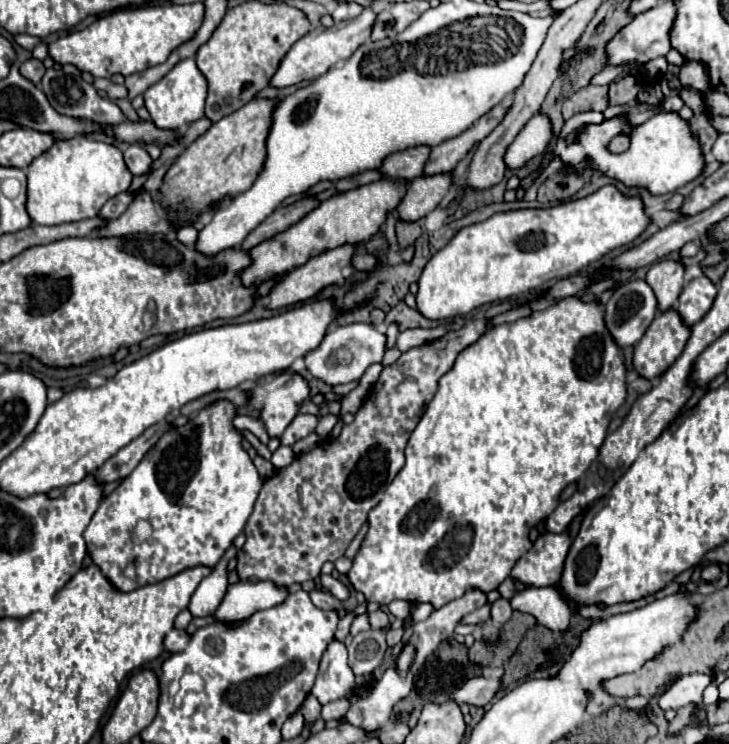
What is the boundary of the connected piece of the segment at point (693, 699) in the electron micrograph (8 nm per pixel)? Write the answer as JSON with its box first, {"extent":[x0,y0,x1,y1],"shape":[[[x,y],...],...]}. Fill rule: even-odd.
{"extent":[659,674,713,710],"shape":[[[685,674],[675,680],[671,688],[659,698],[659,706],[663,710],[679,710],[687,704],[699,704],[705,686],[713,680],[711,674]]]}

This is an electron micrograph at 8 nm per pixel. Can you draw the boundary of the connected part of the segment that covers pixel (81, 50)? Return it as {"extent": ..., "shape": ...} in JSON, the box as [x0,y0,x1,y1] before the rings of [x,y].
{"extent":[49,4,203,78],"shape":[[[185,4],[185,6],[169,6],[169,8],[141,8],[141,10],[131,10],[131,12],[117,12],[105,18],[99,18],[97,22],[93,22],[91,26],[71,32],[67,36],[61,36],[57,40],[53,40],[49,44],[49,56],[59,62],[59,64],[73,64],[77,66],[81,72],[89,72],[95,78],[111,78],[113,74],[135,74],[141,72],[145,68],[151,68],[155,64],[161,64],[169,58],[169,54],[181,46],[183,42],[187,42],[189,38],[195,36],[195,32],[199,30],[203,20],[203,4]]]}

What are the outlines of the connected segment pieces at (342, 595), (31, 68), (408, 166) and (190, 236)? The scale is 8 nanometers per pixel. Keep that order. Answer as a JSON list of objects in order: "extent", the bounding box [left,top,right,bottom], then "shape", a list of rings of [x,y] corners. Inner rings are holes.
[{"extent":[321,574,351,602],"shape":[[[321,574],[321,578],[323,578],[323,586],[325,586],[325,590],[329,590],[337,600],[345,602],[345,600],[351,596],[351,588],[349,588],[347,584],[339,582],[337,578],[327,576],[327,574]]]},{"extent":[19,58,45,84],"shape":[[[31,58],[31,60],[27,60],[27,62],[23,62],[23,64],[19,66],[19,72],[21,72],[27,80],[31,80],[33,84],[39,84],[41,78],[43,78],[43,74],[45,74],[45,66],[43,66],[41,60]]]},{"extent":[379,146,429,180],"shape":[[[415,146],[411,150],[401,150],[395,154],[389,154],[383,160],[383,166],[379,168],[381,174],[387,174],[389,178],[405,178],[415,180],[423,174],[423,164],[429,158],[429,146]]]},{"extent":[177,226,197,248],"shape":[[[183,226],[177,230],[177,240],[189,248],[193,248],[195,240],[197,240],[197,230],[193,226]]]}]

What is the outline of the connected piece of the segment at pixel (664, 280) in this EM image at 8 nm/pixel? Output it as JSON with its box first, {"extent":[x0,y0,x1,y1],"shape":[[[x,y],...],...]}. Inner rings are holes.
{"extent":[647,260,685,310],"shape":[[[661,260],[655,262],[647,272],[647,282],[653,288],[659,310],[669,310],[677,304],[677,298],[683,290],[685,266],[679,260]]]}

